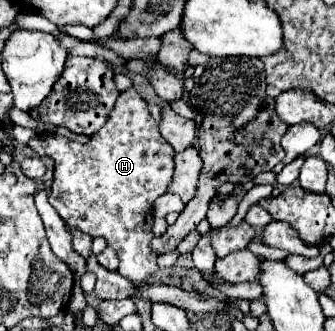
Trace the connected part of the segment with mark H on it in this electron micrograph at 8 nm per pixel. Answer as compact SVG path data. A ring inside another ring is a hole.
M127 89L117 97L107 123L91 135L89 143L81 145L61 135L39 135L35 139L29 139L27 145L37 155L51 157L57 165L53 189L49 191L49 203L55 207L67 227L75 227L91 237L103 237L107 241L107 247L115 249L119 257L119 273L131 281L145 281L159 269L157 257L149 249L149 243L153 239L153 201L167 191L175 163L171 145L167 145L167 141L159 137L157 121L149 115L147 103L135 89Z

